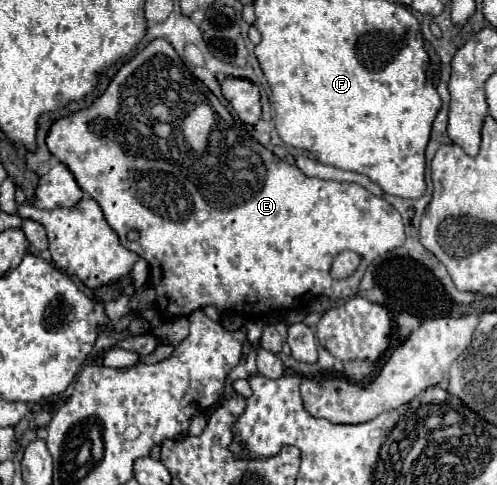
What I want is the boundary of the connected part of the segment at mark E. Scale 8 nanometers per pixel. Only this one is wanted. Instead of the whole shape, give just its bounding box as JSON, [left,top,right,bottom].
[46,39,404,317]

